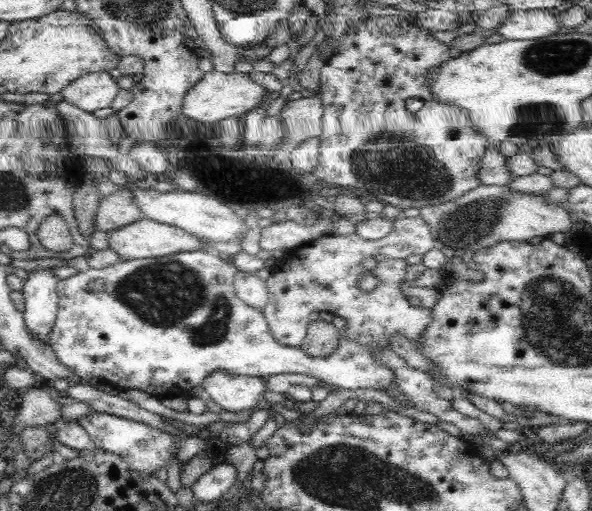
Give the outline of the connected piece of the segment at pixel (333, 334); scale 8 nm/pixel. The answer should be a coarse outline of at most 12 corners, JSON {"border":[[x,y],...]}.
{"border":[[312,321],[300,350],[328,358],[340,336],[333,323]]}

